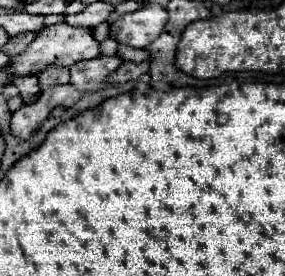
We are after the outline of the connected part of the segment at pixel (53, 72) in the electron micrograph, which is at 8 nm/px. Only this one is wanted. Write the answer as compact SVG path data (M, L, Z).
M51 64L51 66L47 66L47 68L39 74L39 84L41 84L41 90L45 90L47 86L67 84L67 82L69 82L69 68L65 68L65 66Z

